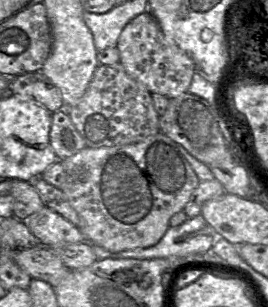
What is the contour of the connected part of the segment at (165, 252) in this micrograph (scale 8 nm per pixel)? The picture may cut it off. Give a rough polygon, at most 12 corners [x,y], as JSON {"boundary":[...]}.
{"boundary":[[199,214],[169,227],[154,246],[112,253],[92,244],[97,260],[158,259],[204,253],[217,237],[196,235]]}

